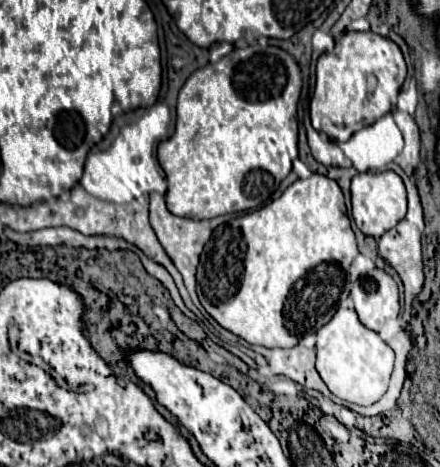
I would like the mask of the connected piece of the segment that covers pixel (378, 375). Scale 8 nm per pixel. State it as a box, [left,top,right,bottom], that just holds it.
[317,308,395,406]

